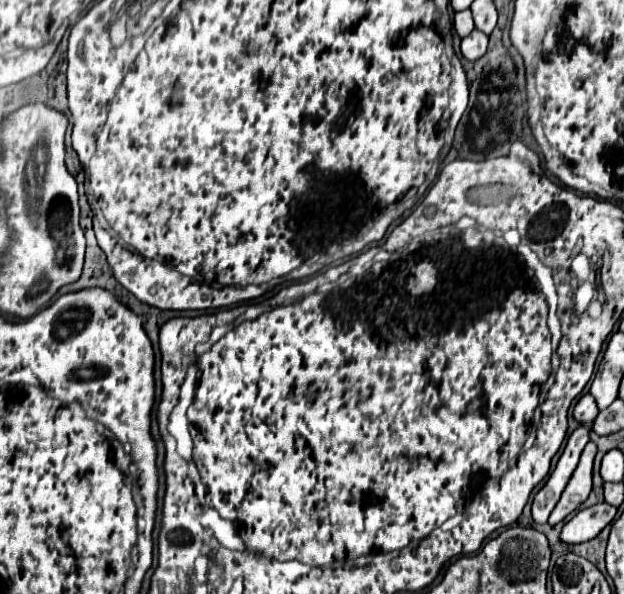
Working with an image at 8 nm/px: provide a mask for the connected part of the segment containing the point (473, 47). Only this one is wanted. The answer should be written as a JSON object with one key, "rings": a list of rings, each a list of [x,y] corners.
{"rings":[[[473,30],[471,36],[465,36],[461,40],[461,54],[463,54],[463,58],[467,58],[469,62],[479,60],[487,52],[487,42],[489,42],[489,38],[483,32]]]}

